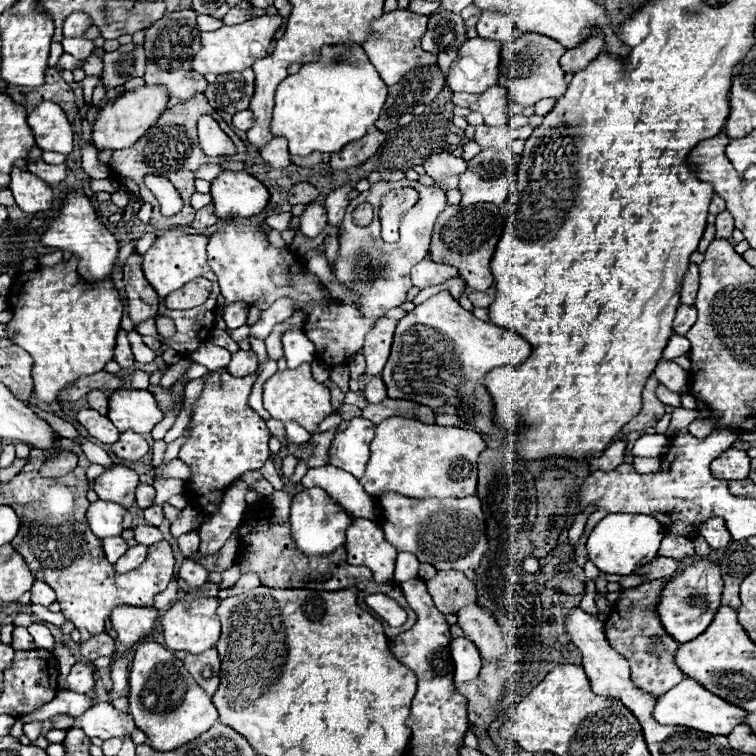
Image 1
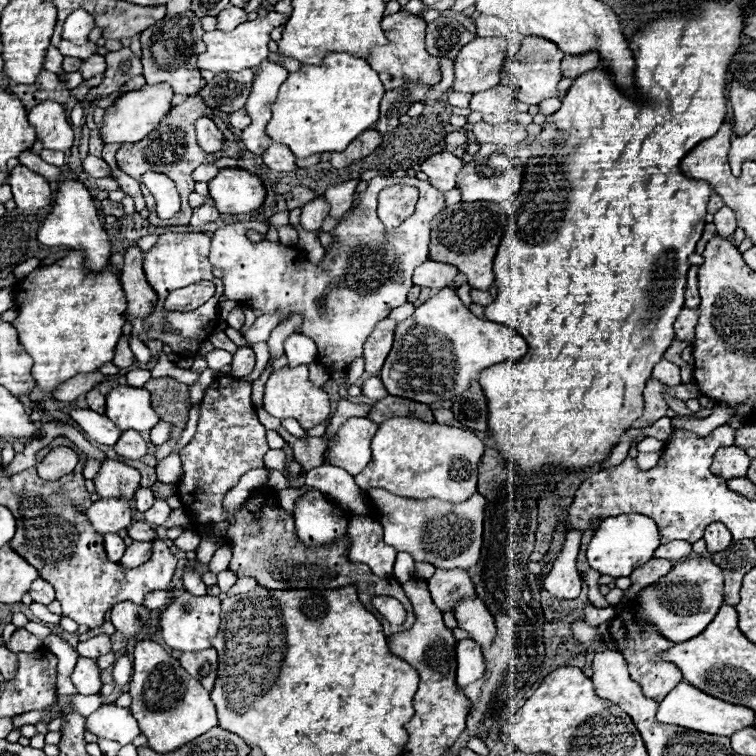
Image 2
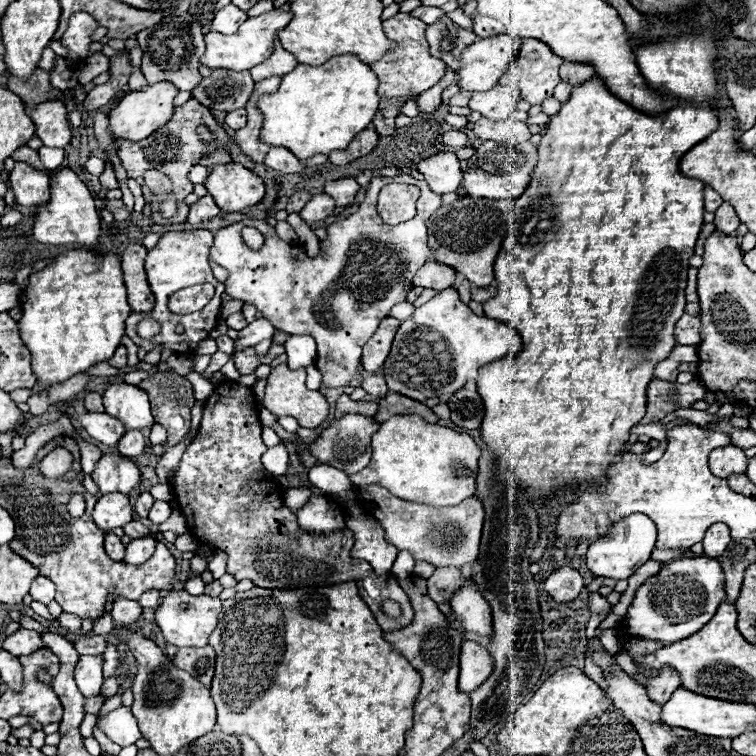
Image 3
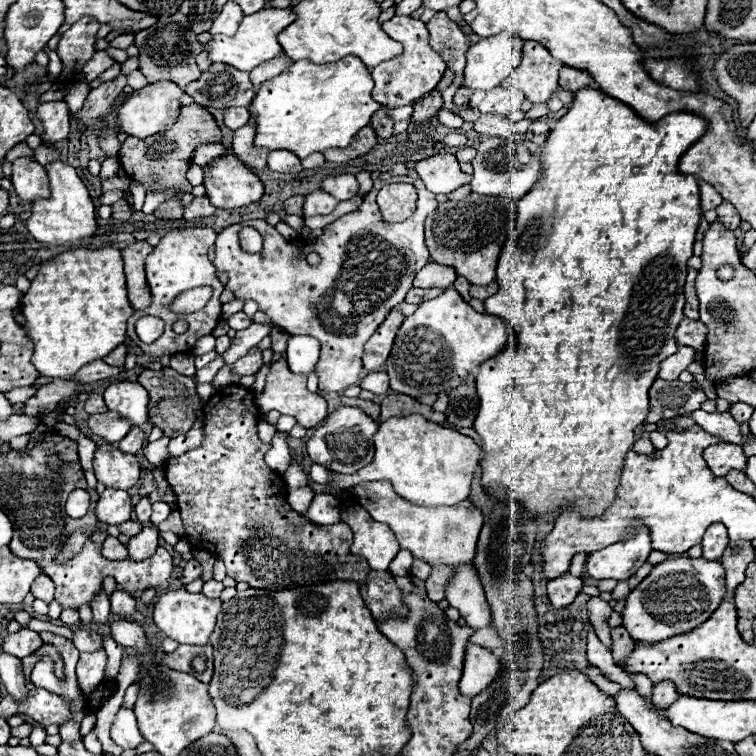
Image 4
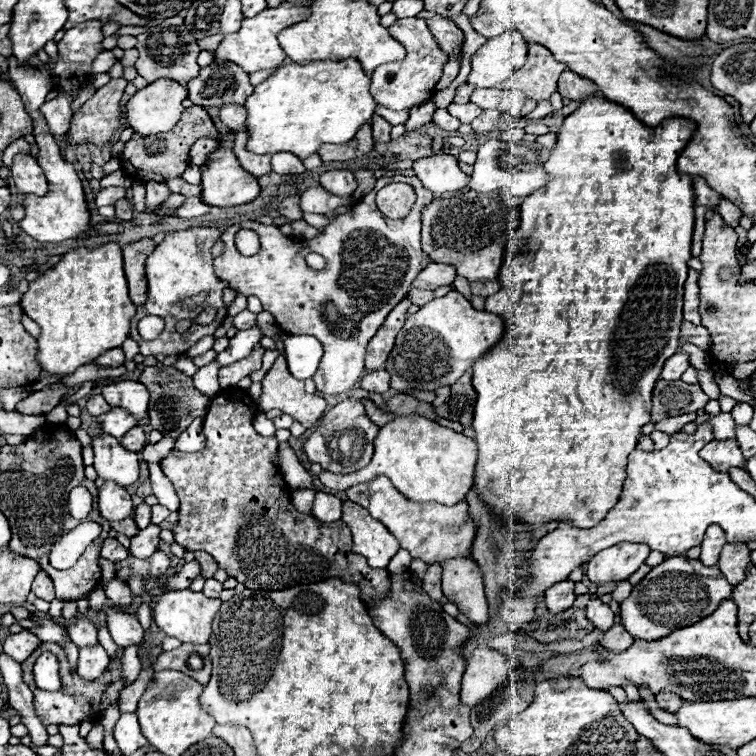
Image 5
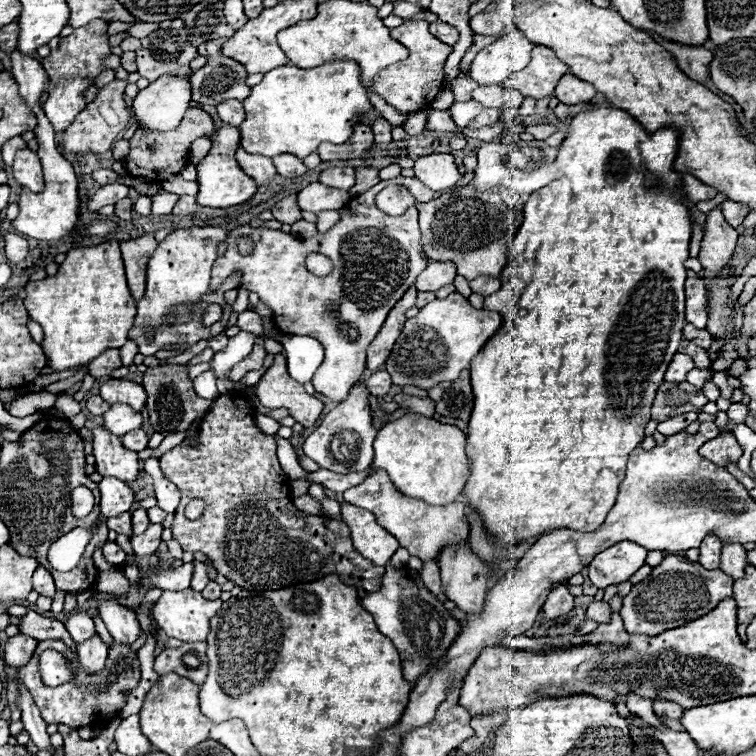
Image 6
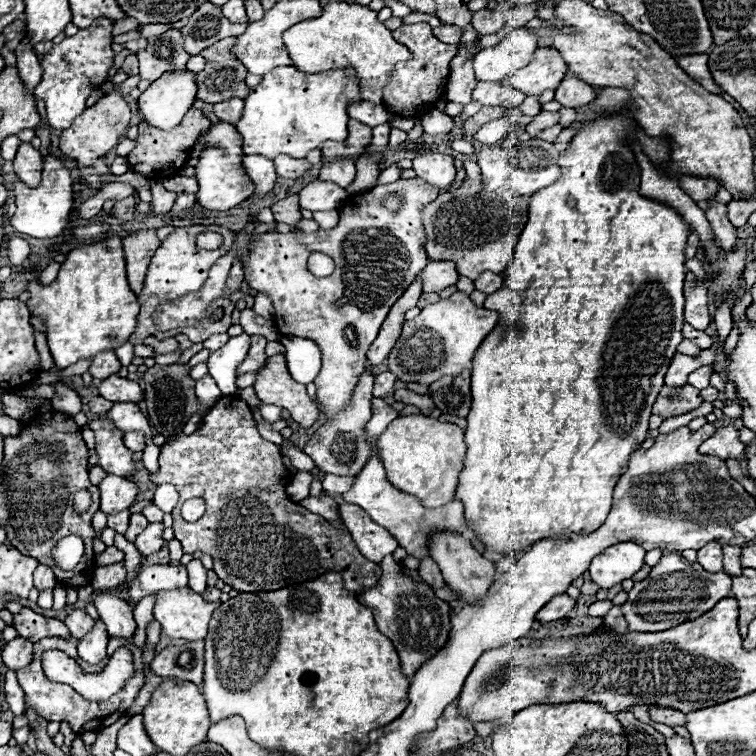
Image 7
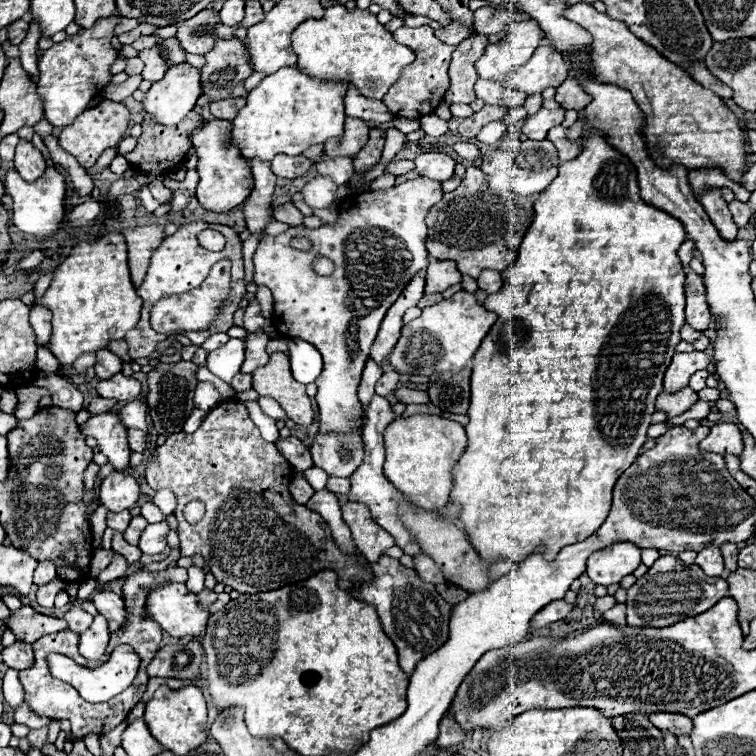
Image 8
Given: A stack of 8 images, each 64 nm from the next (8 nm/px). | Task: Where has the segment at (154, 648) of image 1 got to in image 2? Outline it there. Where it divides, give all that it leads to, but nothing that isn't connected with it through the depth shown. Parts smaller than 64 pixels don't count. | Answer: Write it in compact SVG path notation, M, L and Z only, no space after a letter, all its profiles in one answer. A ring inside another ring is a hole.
M152 640L134 642L134 674L130 682L130 694L130 712L138 720L142 734L148 738L148 746L160 754L174 752L218 726L216 708L208 690L204 690L198 680L188 676L188 672L180 668L178 660ZM158 666L160 674L156 674Z

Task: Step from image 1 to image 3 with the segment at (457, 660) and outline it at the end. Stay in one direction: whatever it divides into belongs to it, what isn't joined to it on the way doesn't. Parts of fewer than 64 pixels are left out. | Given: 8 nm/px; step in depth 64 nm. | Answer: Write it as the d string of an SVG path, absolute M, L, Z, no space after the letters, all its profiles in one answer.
M464 642L460 652L460 680L458 688L466 694L470 694L474 688L484 684L488 676L494 670L494 660L490 652L476 644L476 642Z

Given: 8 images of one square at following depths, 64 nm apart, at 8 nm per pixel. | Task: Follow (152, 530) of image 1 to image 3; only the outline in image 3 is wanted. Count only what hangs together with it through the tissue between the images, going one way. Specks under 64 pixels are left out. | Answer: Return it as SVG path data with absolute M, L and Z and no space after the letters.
M128 522L128 524L124 524L124 534L128 534L130 538L140 538L140 536L144 536L148 532L150 530L144 524L140 524L140 522Z

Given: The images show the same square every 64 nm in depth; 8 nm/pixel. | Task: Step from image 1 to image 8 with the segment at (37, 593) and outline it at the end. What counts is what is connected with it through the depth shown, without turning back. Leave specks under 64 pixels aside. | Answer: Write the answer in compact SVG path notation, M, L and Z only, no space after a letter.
M42 560L34 572L34 584L38 586L44 586L48 584L52 578L56 576L56 566L52 560Z

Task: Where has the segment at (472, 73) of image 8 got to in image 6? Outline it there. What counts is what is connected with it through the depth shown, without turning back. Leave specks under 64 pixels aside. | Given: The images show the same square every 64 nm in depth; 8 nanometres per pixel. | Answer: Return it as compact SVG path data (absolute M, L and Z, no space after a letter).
M466 72L466 74L456 76L448 88L452 90L456 102L470 102L470 100L472 100L470 94L472 94L472 90L474 90L476 86L478 86L478 84L470 78L470 72Z

